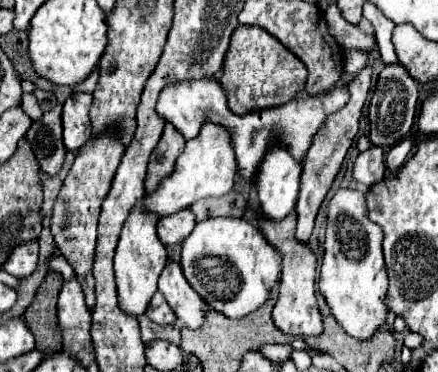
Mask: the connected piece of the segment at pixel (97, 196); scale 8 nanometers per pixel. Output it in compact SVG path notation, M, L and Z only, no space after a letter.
M106 132L98 136L96 140L90 140L82 150L78 150L78 156L74 160L74 166L70 168L64 186L56 198L54 212L52 212L52 222L50 230L56 242L56 248L60 254L68 260L68 264L74 268L78 274L78 280L82 284L84 296L86 296L86 306L92 312L94 302L96 302L96 292L94 292L94 278L92 278L92 262L94 262L94 248L96 248L96 226L100 218L100 208L110 192L114 174L118 170L118 164L122 162L124 148L118 142L114 132Z

